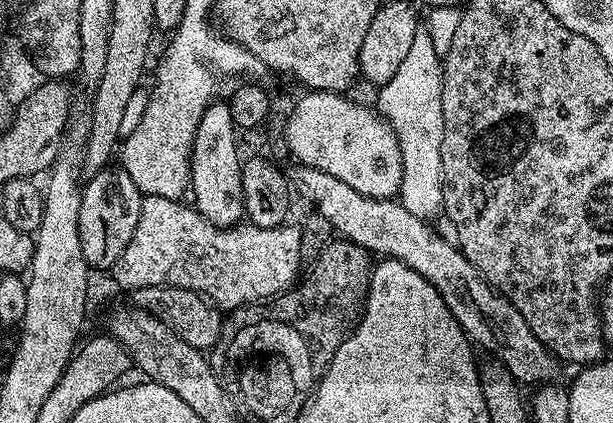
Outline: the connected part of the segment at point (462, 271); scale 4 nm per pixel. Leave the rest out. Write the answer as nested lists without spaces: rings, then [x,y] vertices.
[[[300,163],[294,166],[287,173],[292,188],[296,192],[298,189],[311,204],[317,205],[318,215],[331,228],[338,229],[342,238],[353,241],[371,255],[401,261],[411,267],[411,271],[419,271],[419,275],[423,275],[423,279],[427,279],[427,283],[431,283],[431,287],[435,287],[435,291],[443,295],[443,303],[451,307],[451,315],[455,315],[470,342],[478,350],[486,349],[487,352],[494,353],[497,356],[494,358],[504,365],[518,385],[536,387],[558,380],[557,358],[545,348],[535,331],[527,327],[527,319],[523,319],[523,315],[515,311],[515,307],[504,295],[488,285],[480,271],[462,255],[452,240],[444,241],[437,237],[426,218],[411,215],[411,211],[407,211],[400,200],[380,201],[374,197],[359,195],[355,187],[347,187],[347,183],[335,179],[335,175],[327,175],[327,171],[319,171]]]

